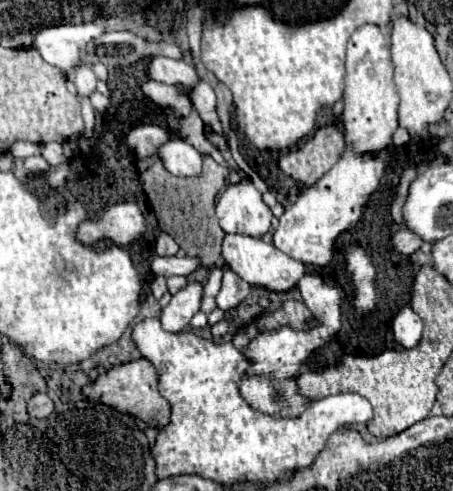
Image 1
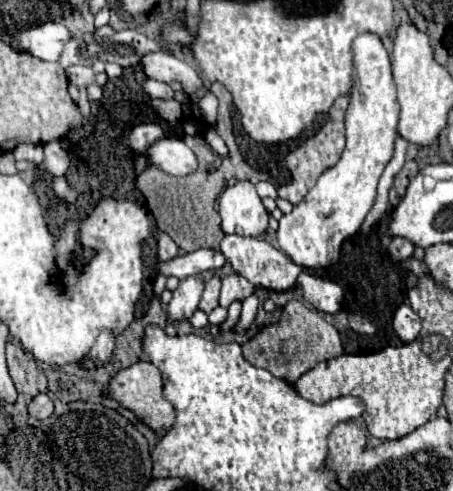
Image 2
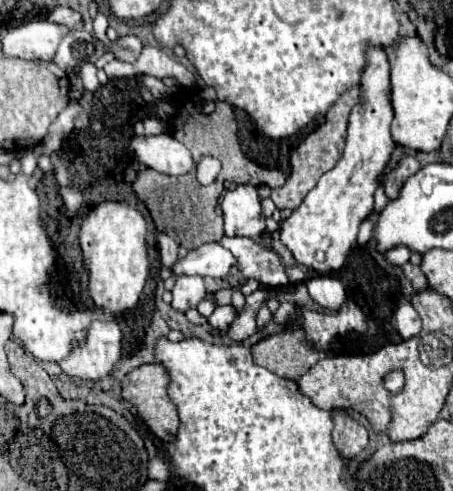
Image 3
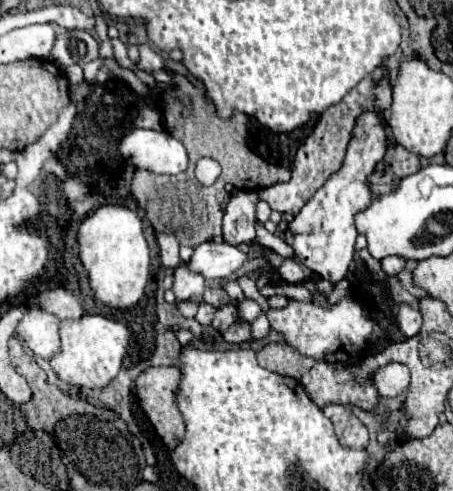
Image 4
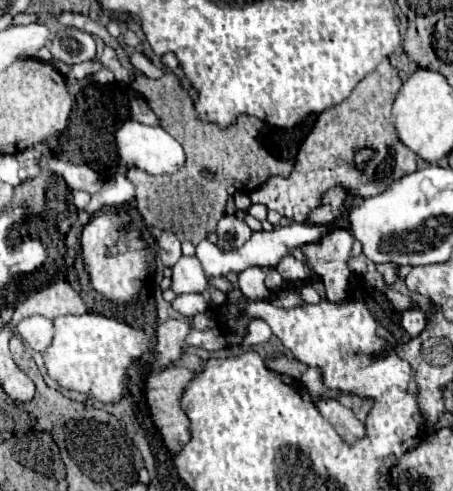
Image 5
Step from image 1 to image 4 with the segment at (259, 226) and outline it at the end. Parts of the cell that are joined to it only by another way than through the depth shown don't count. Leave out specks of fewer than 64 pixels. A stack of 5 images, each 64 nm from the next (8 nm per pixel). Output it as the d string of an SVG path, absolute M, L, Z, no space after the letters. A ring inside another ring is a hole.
M240 190L234 192L230 202L226 204L224 220L222 220L222 238L226 244L244 244L256 238L254 232L254 206L256 206L256 192Z

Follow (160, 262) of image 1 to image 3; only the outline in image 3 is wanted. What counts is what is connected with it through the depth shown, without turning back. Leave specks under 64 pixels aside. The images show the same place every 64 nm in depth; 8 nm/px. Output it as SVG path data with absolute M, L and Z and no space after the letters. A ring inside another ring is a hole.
M212 242L196 250L190 250L186 258L174 264L172 272L174 276L200 274L200 276L210 276L210 278L222 278L222 276L228 276L232 266L236 266L236 258L232 256L232 252L220 246L218 242Z

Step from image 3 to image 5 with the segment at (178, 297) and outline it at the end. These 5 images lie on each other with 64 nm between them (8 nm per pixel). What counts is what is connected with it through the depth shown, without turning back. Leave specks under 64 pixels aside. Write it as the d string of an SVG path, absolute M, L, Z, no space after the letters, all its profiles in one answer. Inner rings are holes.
M182 256L172 268L172 290L176 294L198 292L202 294L208 288L202 264L196 256Z

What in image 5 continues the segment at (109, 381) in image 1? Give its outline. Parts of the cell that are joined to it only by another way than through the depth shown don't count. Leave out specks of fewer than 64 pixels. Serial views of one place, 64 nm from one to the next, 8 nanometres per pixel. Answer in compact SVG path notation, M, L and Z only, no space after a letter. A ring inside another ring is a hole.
M172 366L172 368L166 368L162 372L150 374L150 378L146 382L146 398L148 398L148 404L150 404L154 424L160 430L164 444L168 446L168 450L172 454L178 454L182 450L182 446L190 442L190 436L192 436L190 420L188 420L186 412L182 410L182 396L186 392L186 386L192 382L192 378L196 378L196 374L192 370Z

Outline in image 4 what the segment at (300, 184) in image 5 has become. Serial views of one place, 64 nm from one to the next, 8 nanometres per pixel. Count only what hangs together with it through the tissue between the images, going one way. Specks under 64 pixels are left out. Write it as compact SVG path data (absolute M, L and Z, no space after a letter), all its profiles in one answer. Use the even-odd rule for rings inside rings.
M378 66L370 76L366 76L362 82L358 82L348 92L348 96L344 96L344 100L340 104L334 104L320 116L312 134L300 145L294 156L292 178L288 182L278 182L274 186L260 188L258 200L268 202L270 208L280 214L296 216L304 208L304 204L314 196L314 192L318 188L322 188L326 184L326 180L342 168L348 144L354 138L354 120L358 120L366 112L376 112L378 116L384 116L390 110L392 88L394 88L394 82L390 80L386 66ZM388 140L388 150L384 154L384 158L378 162L378 166L374 168L374 172L368 176L368 186L372 190L372 194L380 196L380 194L388 194L396 188L396 184L412 174L416 170L416 162L418 156L408 152L404 146L396 144L394 140Z

